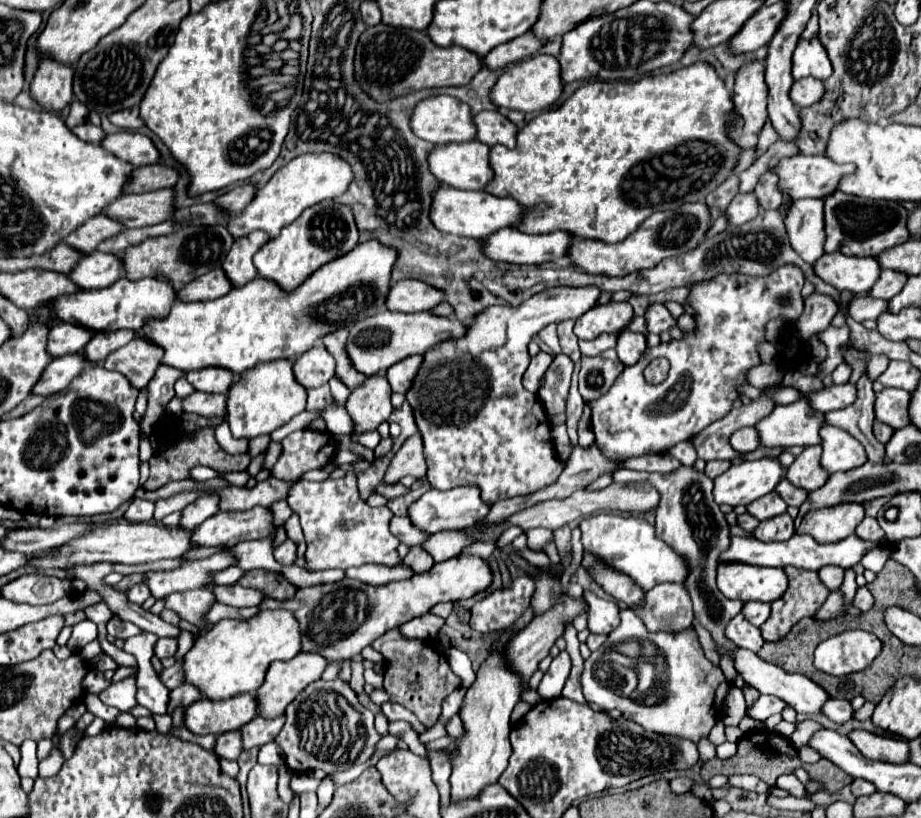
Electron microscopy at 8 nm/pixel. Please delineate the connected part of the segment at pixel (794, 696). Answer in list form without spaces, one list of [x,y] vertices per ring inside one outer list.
[[[735,649],[733,651],[733,665],[737,669],[737,673],[743,677],[743,681],[757,689],[761,695],[775,695],[779,699],[783,699],[785,703],[789,703],[797,713],[821,713],[821,703],[825,703],[825,699],[829,699],[829,695],[817,685],[813,683],[809,677],[805,675],[795,675],[795,673],[787,673],[781,667],[763,661],[757,653],[749,651],[749,649]]]

